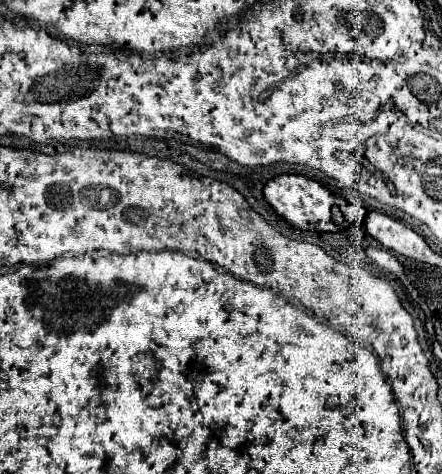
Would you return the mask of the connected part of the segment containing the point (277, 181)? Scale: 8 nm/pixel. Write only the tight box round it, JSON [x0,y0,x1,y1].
[263,175,368,231]

